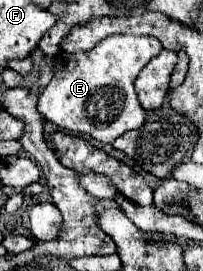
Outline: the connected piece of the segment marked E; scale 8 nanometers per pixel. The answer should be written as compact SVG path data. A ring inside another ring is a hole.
M106 36L88 52L60 52L54 58L52 80L38 98L38 112L52 124L88 134L102 144L114 142L128 130L144 124L144 108L138 102L134 82L140 70L162 50L154 36Z

